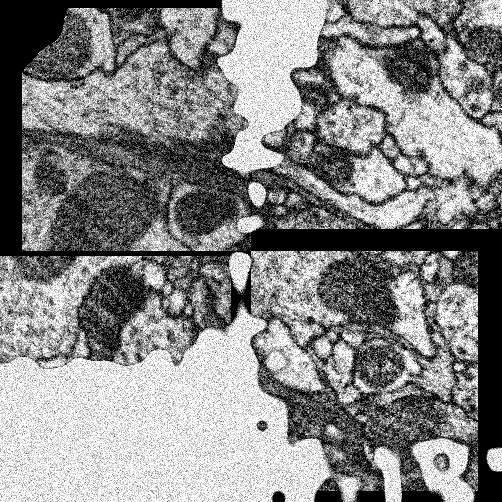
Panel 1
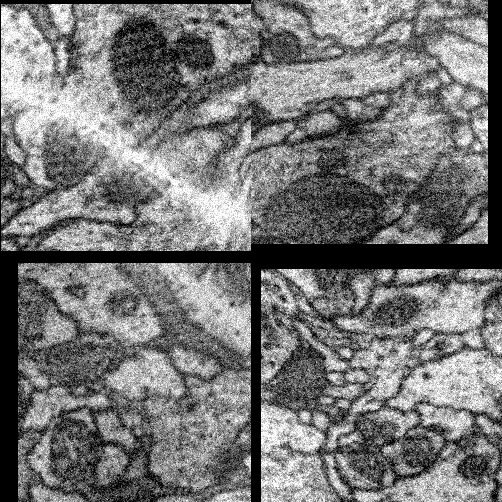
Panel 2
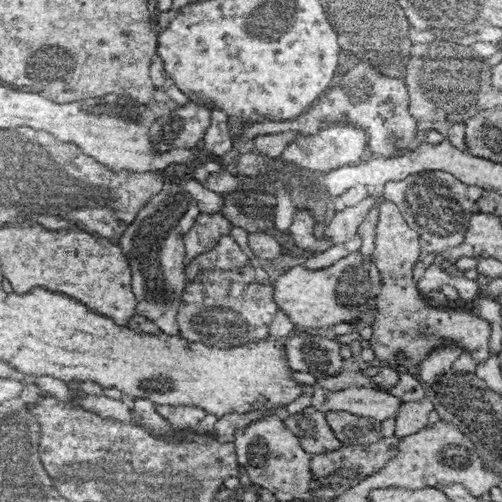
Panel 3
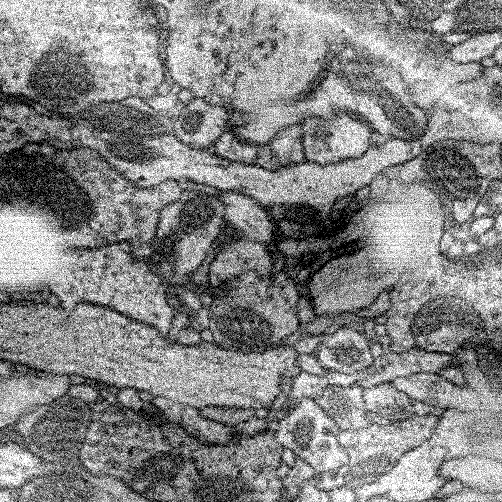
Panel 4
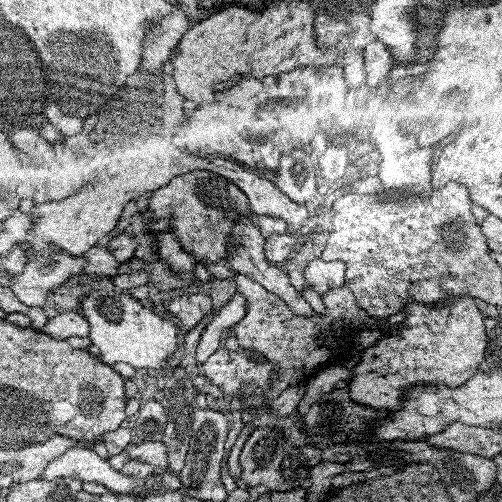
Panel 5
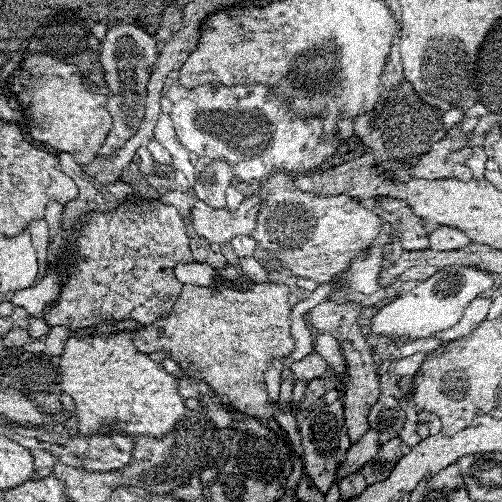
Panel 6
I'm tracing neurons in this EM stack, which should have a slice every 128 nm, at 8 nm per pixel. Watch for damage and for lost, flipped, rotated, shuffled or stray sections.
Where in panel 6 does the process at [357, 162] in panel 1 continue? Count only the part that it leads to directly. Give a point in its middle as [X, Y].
[437, 305]

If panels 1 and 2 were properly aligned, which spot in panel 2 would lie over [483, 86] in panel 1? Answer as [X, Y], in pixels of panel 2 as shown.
[437, 441]

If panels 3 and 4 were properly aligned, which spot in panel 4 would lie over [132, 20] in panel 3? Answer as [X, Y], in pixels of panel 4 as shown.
[133, 30]

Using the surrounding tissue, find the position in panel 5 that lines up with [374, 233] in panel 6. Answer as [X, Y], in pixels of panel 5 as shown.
[155, 219]

